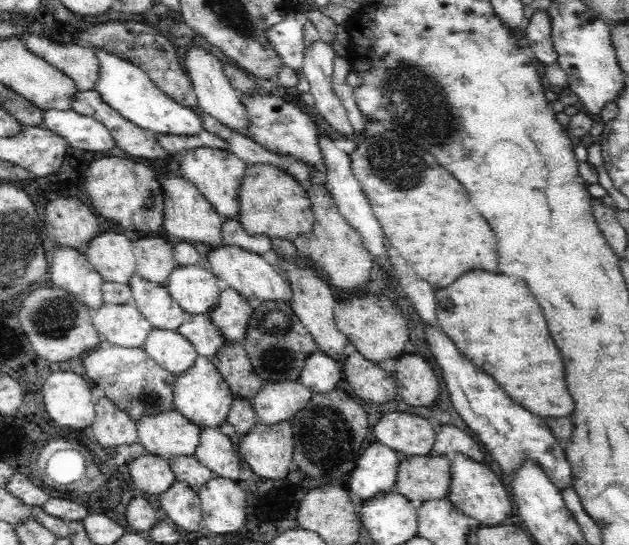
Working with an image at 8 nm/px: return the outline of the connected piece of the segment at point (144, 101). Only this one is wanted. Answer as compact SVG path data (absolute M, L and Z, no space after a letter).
M95 47L94 53L97 54L98 59L98 75L94 89L101 94L103 102L121 114L123 118L138 125L141 129L156 133L196 135L204 129L201 115L165 95L153 83L153 80L149 79L147 72L137 64L105 48Z

